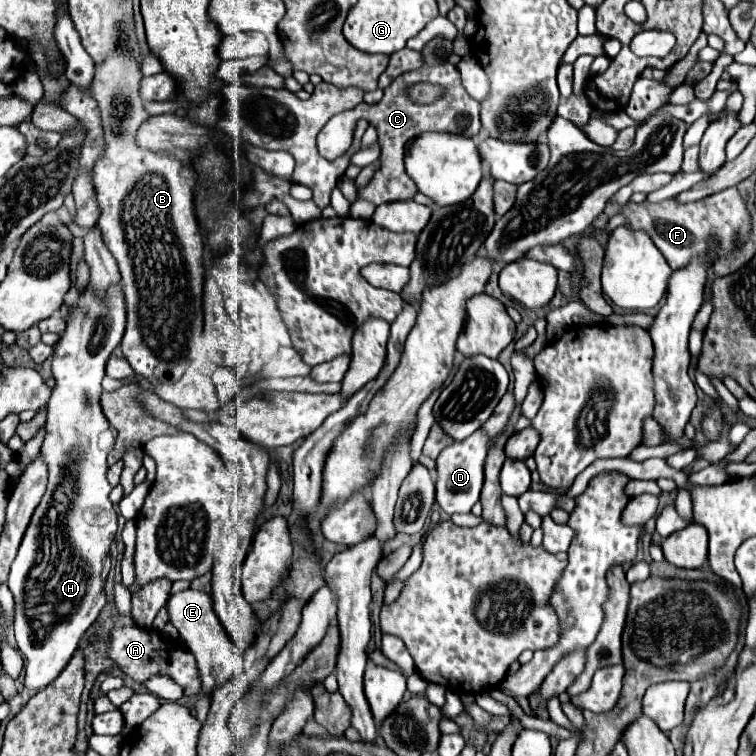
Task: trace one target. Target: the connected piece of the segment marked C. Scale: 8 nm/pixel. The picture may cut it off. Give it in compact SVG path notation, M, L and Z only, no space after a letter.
M393 81L385 89L385 95L379 103L375 103L375 105L359 103L355 109L331 117L331 121L317 135L319 153L323 157L329 157L329 159L335 159L341 153L345 153L345 123L355 123L357 119L367 119L377 129L377 135L379 135L381 167L375 171L375 175L367 183L367 187L359 191L359 195L363 199L373 201L375 205L391 203L391 201L405 201L417 193L415 183L403 167L407 141L411 141L413 137L417 137L425 131L439 131L439 133L443 131L443 133L453 133L453 135L463 135L463 137L475 137L481 129L481 125L479 125L479 103L475 99L471 99L461 85L453 85L445 93L445 97L441 97L439 101L435 101L431 105L417 105L417 103L405 99L405 95L397 93L397 81Z

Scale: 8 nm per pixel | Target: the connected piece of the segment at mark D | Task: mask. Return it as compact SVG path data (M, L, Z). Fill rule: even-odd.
M477 429L473 435L469 435L463 441L455 441L453 445L445 447L437 457L437 505L447 511L471 511L471 507L479 501L479 493L483 487L483 465L489 449L489 437L483 429Z

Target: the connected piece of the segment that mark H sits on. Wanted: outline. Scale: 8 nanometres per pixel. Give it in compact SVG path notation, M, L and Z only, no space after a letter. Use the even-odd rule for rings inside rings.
M91 285L79 295L77 303L71 307L69 311L69 319L67 319L67 329L63 331L61 339L57 341L55 345L55 351L53 351L53 377L57 381L55 389L53 389L53 395L47 403L47 425L45 425L45 439L43 439L43 445L41 445L41 457L43 461L47 463L49 467L49 485L47 485L47 491L45 491L45 497L41 499L41 505L39 509L33 513L33 519L29 523L29 529L25 531L25 537L23 537L23 543L19 547L19 553L11 565L11 571L9 571L9 589L15 597L15 637L17 637L17 645L19 645L19 651L23 653L25 657L25 687L29 689L43 689L43 685L49 685L57 673L61 673L61 669L67 665L67 661L73 657L73 653L77 651L79 647L79 641L83 637L83 633L93 625L93 621L99 617L99 611L103 609L105 605L105 579L107 579L107 573L109 573L109 567L111 567L111 559L109 559L109 547L113 543L113 537L115 537L115 531L117 531L117 511L113 509L113 503L109 501L109 493L111 493L111 485L107 481L107 455L109 451L113 449L115 445L115 437L117 433L113 433L113 427L109 425L109 421L105 421L105 415L101 413L101 405L99 405L99 397L101 397L101 379L105 377L105 365L107 365L107 359L111 357L113 349L121 343L121 337L123 337L123 331L125 331L125 297L123 297L123 289L121 285L111 285L107 289L107 297L105 299L99 299L93 295L93 289Z

